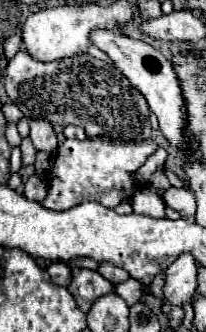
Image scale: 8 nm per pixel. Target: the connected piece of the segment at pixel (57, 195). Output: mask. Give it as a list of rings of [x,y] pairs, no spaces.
[[[91,137],[85,141],[65,139],[65,143],[57,149],[53,169],[49,173],[47,197],[39,203],[51,211],[67,211],[71,207],[77,207],[81,201],[95,201],[109,209],[115,209],[123,203],[131,203],[137,185],[135,173],[143,167],[147,157],[155,153],[155,149],[157,143],[151,139],[141,143],[113,141],[105,137]]]

